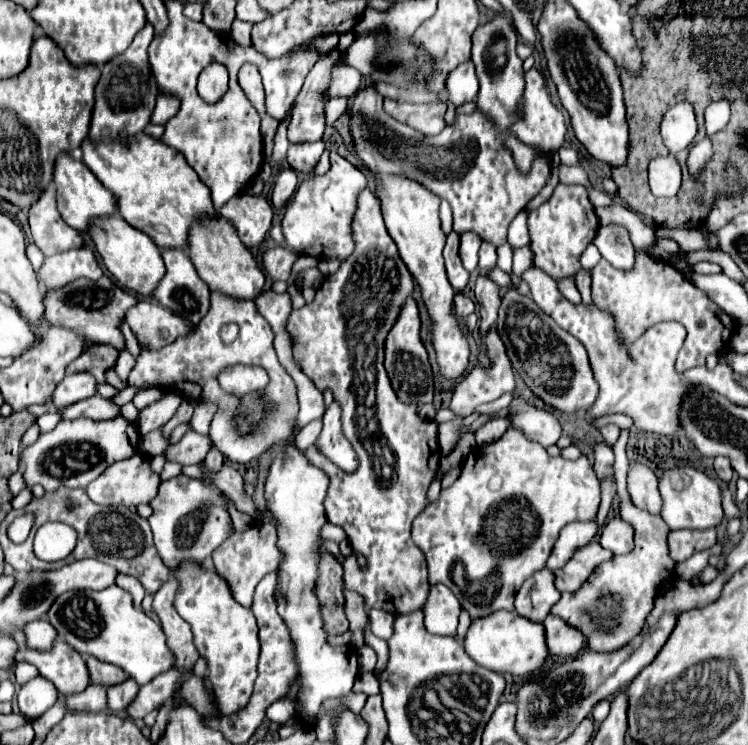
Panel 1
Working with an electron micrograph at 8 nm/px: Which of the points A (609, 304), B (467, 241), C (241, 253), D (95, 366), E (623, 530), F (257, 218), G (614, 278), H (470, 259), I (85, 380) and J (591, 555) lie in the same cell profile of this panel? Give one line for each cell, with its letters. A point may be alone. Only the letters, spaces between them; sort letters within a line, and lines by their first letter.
A G
B H
C
D
E
F
I
J

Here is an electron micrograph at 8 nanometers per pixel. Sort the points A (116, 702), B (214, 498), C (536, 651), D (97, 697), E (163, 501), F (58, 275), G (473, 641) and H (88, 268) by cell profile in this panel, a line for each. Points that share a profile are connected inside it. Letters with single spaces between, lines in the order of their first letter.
A
B E
C G
D
F H

